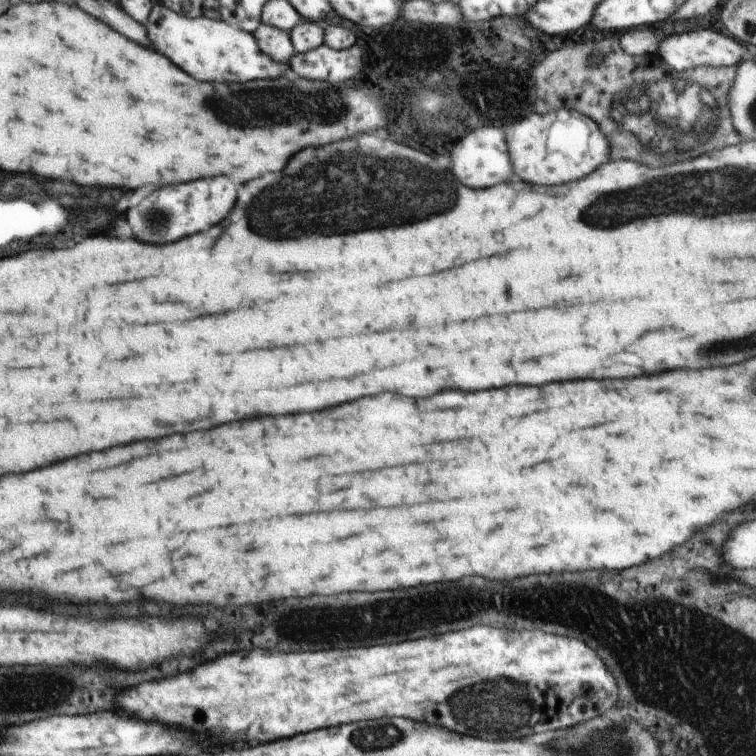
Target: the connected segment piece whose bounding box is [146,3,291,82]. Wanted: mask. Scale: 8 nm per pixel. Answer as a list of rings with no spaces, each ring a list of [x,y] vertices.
[[[154,3],[146,23],[152,46],[180,66],[196,80],[208,82],[249,82],[276,80],[290,74],[289,64],[276,62],[260,51],[252,33],[231,27],[222,20],[210,18],[186,18],[172,10]]]

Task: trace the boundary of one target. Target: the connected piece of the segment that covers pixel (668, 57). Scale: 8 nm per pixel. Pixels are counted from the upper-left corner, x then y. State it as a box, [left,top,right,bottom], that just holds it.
[657,30,748,77]

